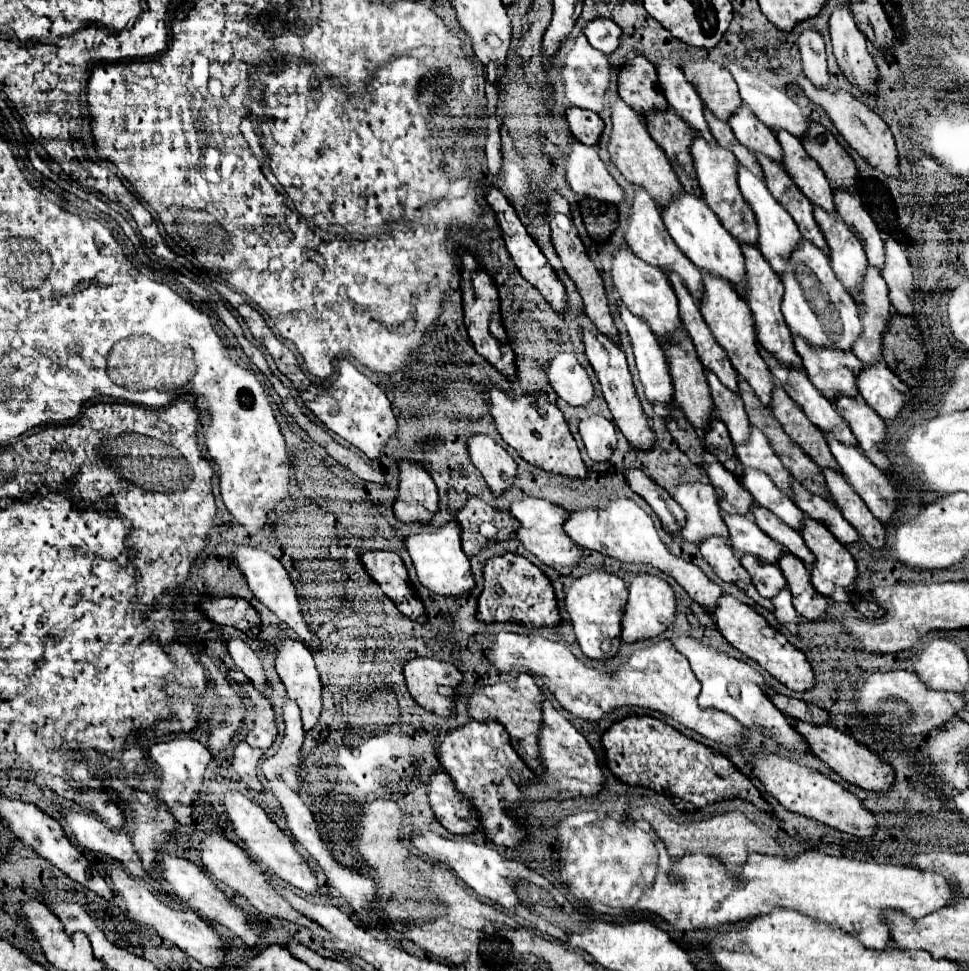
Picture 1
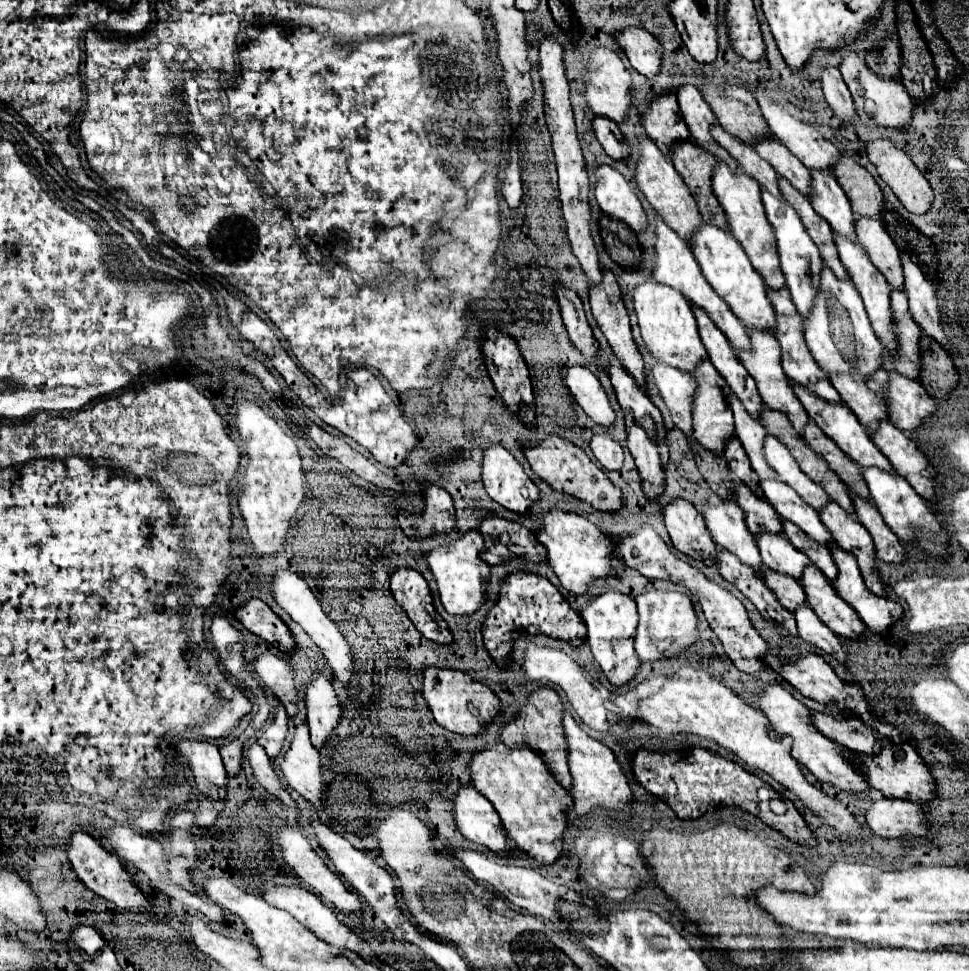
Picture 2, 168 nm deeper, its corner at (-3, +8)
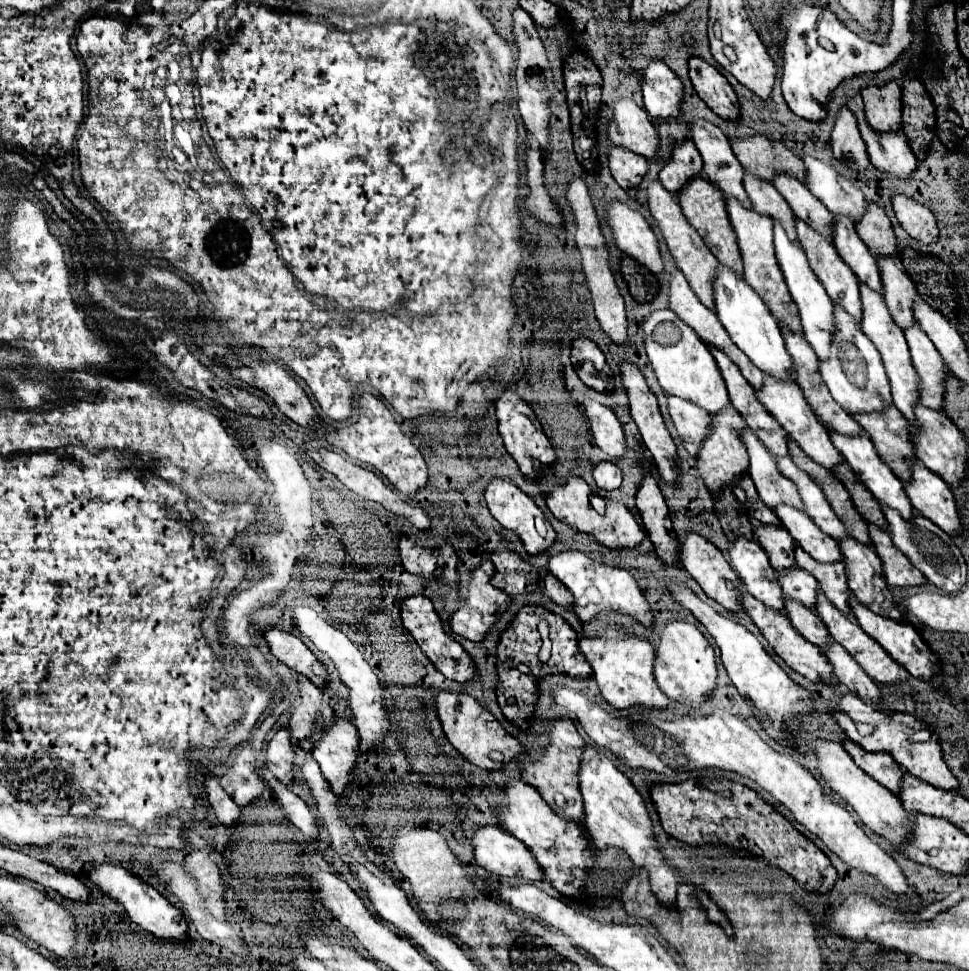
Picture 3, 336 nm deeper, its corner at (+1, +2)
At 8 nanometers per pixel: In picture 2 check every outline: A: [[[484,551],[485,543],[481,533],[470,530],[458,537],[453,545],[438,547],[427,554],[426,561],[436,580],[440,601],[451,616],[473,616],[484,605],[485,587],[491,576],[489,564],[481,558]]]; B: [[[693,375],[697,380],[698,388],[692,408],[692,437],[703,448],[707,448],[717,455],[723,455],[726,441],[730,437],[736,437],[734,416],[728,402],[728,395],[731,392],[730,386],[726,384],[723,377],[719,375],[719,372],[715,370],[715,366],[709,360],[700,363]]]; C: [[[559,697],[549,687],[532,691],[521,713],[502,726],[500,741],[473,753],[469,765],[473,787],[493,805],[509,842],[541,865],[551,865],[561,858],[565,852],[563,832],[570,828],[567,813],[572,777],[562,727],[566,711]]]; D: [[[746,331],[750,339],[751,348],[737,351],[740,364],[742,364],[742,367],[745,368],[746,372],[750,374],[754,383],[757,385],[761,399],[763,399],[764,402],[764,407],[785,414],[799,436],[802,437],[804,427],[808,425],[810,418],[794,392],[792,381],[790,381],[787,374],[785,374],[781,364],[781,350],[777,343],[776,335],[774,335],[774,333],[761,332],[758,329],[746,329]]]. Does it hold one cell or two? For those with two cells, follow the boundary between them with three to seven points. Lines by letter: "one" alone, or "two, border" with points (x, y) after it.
A: one
B: one
C: two, border (499, 741), (509, 746), (527, 746), (543, 761), (554, 779), (569, 792)
D: one

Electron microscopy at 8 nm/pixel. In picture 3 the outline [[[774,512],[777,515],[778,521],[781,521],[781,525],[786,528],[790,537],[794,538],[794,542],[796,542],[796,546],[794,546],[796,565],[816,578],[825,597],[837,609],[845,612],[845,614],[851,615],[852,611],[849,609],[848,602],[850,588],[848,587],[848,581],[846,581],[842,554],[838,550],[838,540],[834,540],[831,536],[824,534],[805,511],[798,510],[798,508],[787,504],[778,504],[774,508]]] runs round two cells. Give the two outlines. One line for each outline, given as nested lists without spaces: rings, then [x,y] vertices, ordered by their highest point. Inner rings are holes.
[[[778,504],[774,508],[778,521],[786,528],[796,545],[808,552],[819,562],[842,561],[838,550],[838,540],[824,534],[805,511],[787,504]]]
[[[798,545],[794,546],[794,557],[797,566],[816,578],[825,597],[841,612],[851,615],[852,611],[849,609],[848,602],[850,588],[842,561],[819,562]]]

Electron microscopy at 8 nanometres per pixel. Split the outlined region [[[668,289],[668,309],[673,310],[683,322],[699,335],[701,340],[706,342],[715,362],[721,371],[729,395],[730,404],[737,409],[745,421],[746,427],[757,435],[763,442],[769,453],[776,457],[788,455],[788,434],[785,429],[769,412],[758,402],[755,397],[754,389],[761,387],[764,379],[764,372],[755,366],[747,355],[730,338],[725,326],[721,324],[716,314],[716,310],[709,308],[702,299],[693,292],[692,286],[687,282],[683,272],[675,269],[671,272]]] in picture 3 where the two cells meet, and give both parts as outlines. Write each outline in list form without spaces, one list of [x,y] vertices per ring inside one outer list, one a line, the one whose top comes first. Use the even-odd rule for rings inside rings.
[[[675,269],[671,272],[669,280],[668,289],[668,309],[673,310],[683,322],[689,325],[689,327],[699,335],[701,340],[704,340],[706,344],[711,344],[722,350],[735,362],[738,366],[743,377],[751,384],[753,389],[758,389],[761,387],[764,379],[764,372],[755,366],[753,362],[749,359],[747,355],[740,348],[738,348],[735,343],[733,343],[732,338],[730,338],[725,326],[721,324],[719,318],[716,314],[716,310],[709,308],[702,299],[697,297],[697,294],[693,292],[692,286],[687,282],[683,272],[681,270]]]
[[[706,344],[709,348],[715,362],[721,371],[721,377],[723,377],[726,384],[726,390],[729,395],[730,404],[737,409],[737,413],[741,414],[743,420],[745,421],[746,427],[752,430],[752,432],[757,435],[757,438],[763,442],[769,453],[774,454],[776,457],[782,457],[788,455],[788,434],[785,429],[769,412],[762,406],[761,402],[758,402],[755,397],[754,389],[751,384],[747,382],[738,366],[735,362],[725,354],[719,348],[712,346],[711,344]]]

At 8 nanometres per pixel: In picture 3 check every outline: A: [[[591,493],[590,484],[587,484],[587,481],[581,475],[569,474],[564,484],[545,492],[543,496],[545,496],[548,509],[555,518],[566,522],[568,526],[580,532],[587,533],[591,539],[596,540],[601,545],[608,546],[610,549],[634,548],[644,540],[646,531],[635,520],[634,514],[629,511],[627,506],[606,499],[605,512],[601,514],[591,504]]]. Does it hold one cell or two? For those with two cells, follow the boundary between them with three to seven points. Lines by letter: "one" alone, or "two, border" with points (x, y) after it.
A: one

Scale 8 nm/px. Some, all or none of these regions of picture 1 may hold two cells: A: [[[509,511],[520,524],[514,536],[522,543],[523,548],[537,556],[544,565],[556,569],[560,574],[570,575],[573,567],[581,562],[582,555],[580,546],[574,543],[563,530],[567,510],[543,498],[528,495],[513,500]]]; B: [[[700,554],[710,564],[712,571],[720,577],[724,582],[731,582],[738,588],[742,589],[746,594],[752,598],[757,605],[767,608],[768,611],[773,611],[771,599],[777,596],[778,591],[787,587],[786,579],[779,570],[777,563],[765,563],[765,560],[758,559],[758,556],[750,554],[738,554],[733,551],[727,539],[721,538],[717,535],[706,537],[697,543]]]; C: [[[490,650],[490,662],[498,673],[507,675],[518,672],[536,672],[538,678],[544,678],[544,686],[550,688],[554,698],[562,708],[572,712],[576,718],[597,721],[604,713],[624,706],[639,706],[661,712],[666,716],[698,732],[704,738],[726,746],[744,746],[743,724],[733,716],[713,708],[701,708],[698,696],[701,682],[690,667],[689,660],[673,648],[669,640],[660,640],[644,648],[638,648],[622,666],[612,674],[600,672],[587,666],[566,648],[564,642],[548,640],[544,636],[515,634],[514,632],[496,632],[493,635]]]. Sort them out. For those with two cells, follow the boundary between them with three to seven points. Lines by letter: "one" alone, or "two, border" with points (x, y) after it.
A: one
B: two, border (739, 556), (739, 562), (748, 573), (755, 589), (763, 597), (770, 599)
C: one

